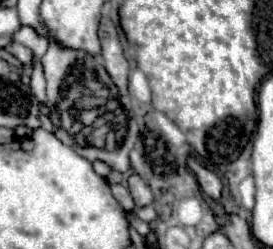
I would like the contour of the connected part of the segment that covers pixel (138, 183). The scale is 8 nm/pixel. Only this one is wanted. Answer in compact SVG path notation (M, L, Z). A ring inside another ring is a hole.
M131 174L127 182L129 182L129 190L137 206L149 206L153 202L151 188L145 184L145 180L139 174Z

